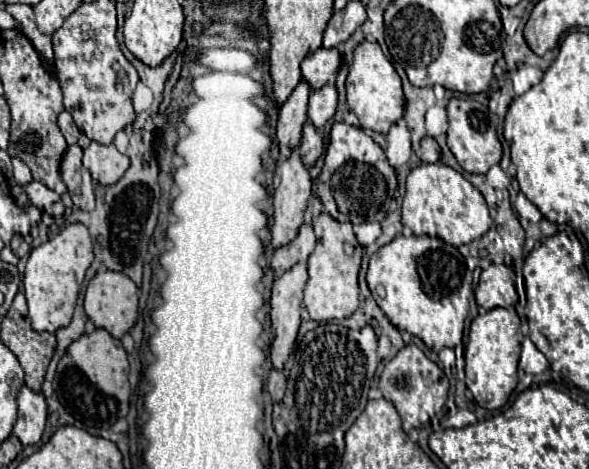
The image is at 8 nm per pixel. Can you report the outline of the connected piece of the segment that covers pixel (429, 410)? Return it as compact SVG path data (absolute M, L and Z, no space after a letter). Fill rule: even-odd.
M405 345L383 369L379 389L387 401L391 401L397 409L397 413L403 419L403 429L419 429L428 423L433 416L441 411L447 401L447 389L449 381L445 373L425 357L425 353L417 345ZM438 392L443 393L442 395Z

